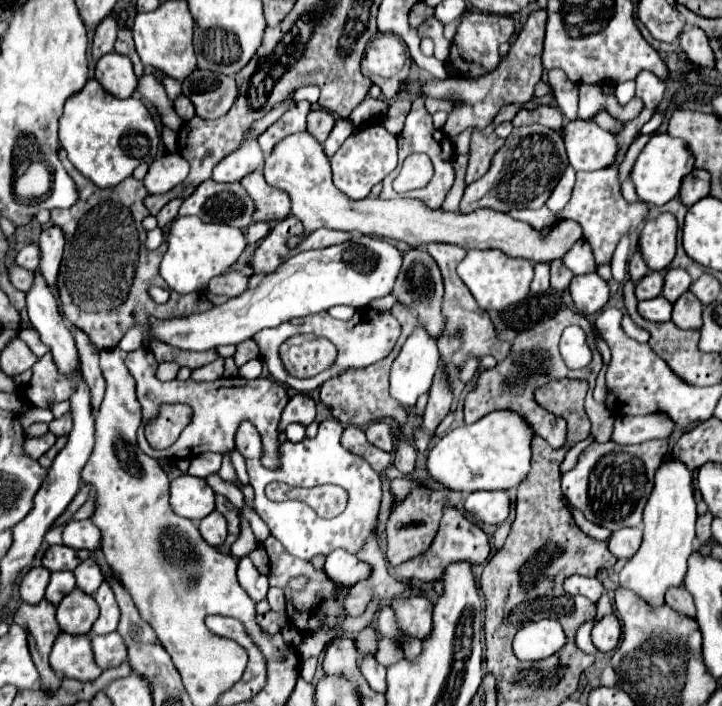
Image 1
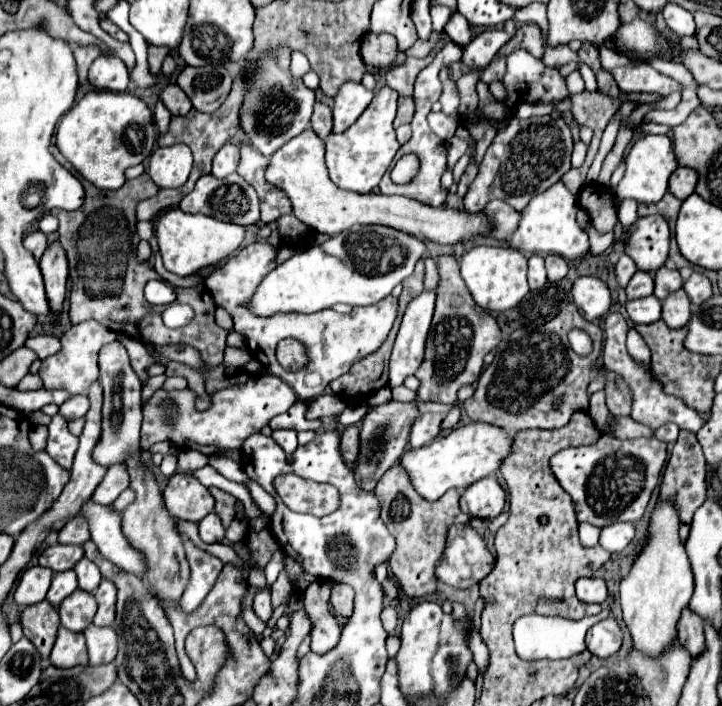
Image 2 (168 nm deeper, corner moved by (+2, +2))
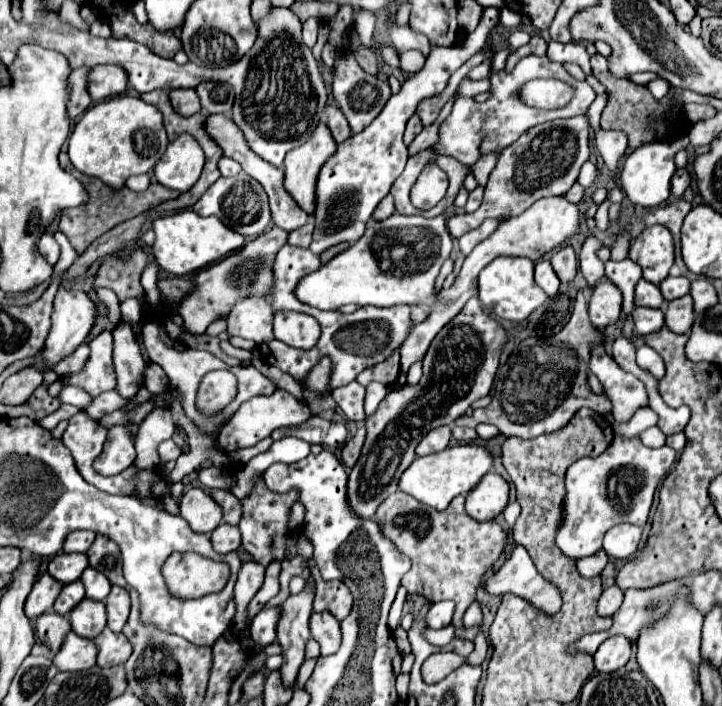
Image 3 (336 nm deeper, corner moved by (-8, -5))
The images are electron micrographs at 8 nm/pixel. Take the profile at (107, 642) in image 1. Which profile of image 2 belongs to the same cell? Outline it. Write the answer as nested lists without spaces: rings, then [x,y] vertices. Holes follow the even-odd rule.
[[[90,625],[84,629],[86,643],[88,643],[88,655],[92,665],[102,665],[110,663],[116,657],[116,647],[118,647],[118,635],[112,627],[96,627]]]

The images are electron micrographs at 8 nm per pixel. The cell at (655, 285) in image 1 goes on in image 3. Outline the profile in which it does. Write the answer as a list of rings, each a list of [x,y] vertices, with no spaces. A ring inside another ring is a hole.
[[[644,278],[636,286],[636,300],[634,302],[636,302],[636,306],[648,306],[648,308],[664,306],[664,298],[662,298],[660,288],[656,284],[650,284]]]

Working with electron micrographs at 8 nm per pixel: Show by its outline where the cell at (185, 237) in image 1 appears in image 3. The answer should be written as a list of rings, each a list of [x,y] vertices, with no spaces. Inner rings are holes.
[[[182,210],[170,216],[160,216],[154,220],[156,242],[152,246],[152,254],[158,266],[174,276],[184,276],[190,272],[198,272],[228,254],[240,250],[246,244],[246,238],[228,226],[224,226],[216,216],[196,216],[192,210]]]

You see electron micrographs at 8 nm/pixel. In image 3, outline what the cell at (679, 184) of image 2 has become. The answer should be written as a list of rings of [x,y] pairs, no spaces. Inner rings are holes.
[[[680,168],[680,170],[674,174],[674,180],[672,180],[672,194],[674,194],[676,198],[682,198],[684,192],[690,188],[690,184],[692,184],[692,178],[690,178],[688,170]]]

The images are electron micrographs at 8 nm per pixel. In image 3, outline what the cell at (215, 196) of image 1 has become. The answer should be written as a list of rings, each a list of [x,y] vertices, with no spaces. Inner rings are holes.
[[[240,172],[234,178],[218,178],[204,196],[192,206],[192,210],[200,216],[216,216],[226,226],[236,230],[242,236],[260,236],[266,226],[270,224],[270,210],[268,210],[268,196],[264,188],[250,178],[246,172]]]

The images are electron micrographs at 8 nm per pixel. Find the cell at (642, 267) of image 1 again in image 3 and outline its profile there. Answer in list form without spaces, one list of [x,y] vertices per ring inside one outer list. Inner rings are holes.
[[[630,258],[614,262],[608,260],[606,262],[606,278],[616,284],[624,296],[624,312],[630,314],[630,310],[634,308],[634,286],[638,284],[638,280],[642,278],[642,270],[636,262],[632,262]]]

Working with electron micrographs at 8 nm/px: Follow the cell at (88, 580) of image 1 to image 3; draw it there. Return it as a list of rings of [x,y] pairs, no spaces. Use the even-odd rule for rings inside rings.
[[[90,566],[86,568],[86,574],[82,574],[80,580],[86,586],[86,596],[92,600],[104,600],[110,594],[110,588],[112,588],[110,580],[102,572],[98,572]]]

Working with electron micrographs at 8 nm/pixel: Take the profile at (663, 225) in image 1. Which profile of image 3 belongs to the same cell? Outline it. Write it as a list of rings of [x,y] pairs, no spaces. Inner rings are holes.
[[[648,226],[630,246],[630,260],[642,266],[644,278],[660,284],[674,264],[674,240],[666,226]]]

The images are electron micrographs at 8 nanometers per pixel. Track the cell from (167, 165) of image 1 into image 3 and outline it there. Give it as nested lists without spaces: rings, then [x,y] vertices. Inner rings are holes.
[[[182,134],[182,138],[176,138],[172,144],[168,144],[166,154],[154,168],[154,174],[162,186],[188,192],[198,182],[202,166],[204,152],[200,144],[190,134]]]

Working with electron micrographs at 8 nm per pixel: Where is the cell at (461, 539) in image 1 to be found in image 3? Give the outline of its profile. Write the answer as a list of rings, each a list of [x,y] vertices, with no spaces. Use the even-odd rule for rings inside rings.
[[[516,546],[502,568],[488,576],[484,590],[492,596],[502,596],[506,592],[516,594],[524,600],[530,600],[530,604],[542,608],[542,612],[548,614],[556,614],[562,602],[556,586],[552,586],[538,574],[530,554],[522,546]]]

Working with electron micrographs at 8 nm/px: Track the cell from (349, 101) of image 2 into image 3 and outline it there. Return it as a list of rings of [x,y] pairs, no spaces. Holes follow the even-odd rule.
[[[338,50],[336,66],[334,66],[334,98],[336,98],[338,106],[340,106],[340,110],[344,112],[352,134],[356,134],[356,132],[362,132],[380,114],[382,106],[390,98],[390,86],[388,86],[388,82],[366,74],[358,66],[358,62],[354,60],[352,52]]]

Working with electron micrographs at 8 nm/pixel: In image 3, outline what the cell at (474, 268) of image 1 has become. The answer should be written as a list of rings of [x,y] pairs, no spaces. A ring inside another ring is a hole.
[[[506,256],[496,258],[480,272],[478,296],[484,308],[488,308],[494,316],[510,322],[522,322],[548,298],[544,290],[534,282],[534,262],[530,262],[528,258],[506,258]]]

